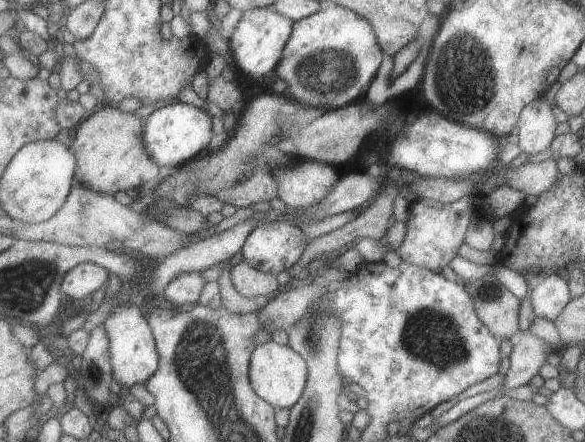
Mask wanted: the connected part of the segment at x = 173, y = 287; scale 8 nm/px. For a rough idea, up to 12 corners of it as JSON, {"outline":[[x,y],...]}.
{"outline":[[202,271],[187,272],[164,296],[183,309],[201,300],[208,283]]}

